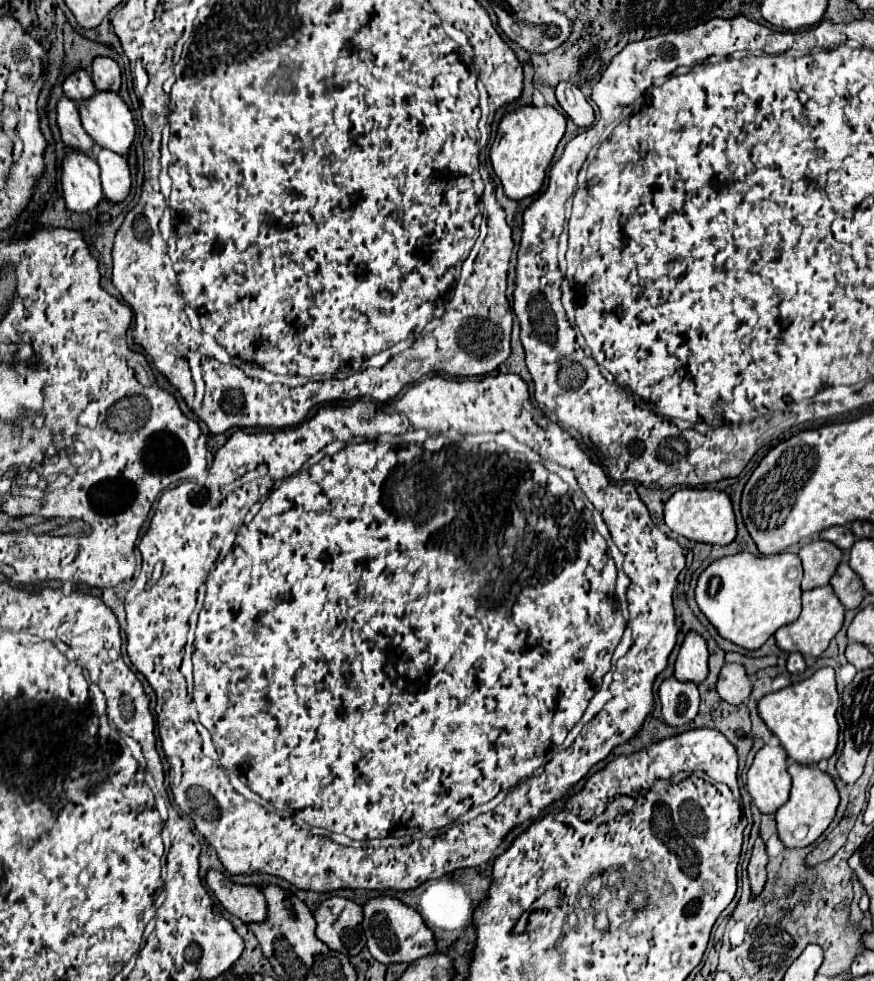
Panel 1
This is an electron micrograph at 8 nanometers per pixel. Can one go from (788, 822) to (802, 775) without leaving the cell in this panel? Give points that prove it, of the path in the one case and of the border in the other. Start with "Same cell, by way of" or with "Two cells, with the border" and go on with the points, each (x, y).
Same cell, by way of (807, 799)

